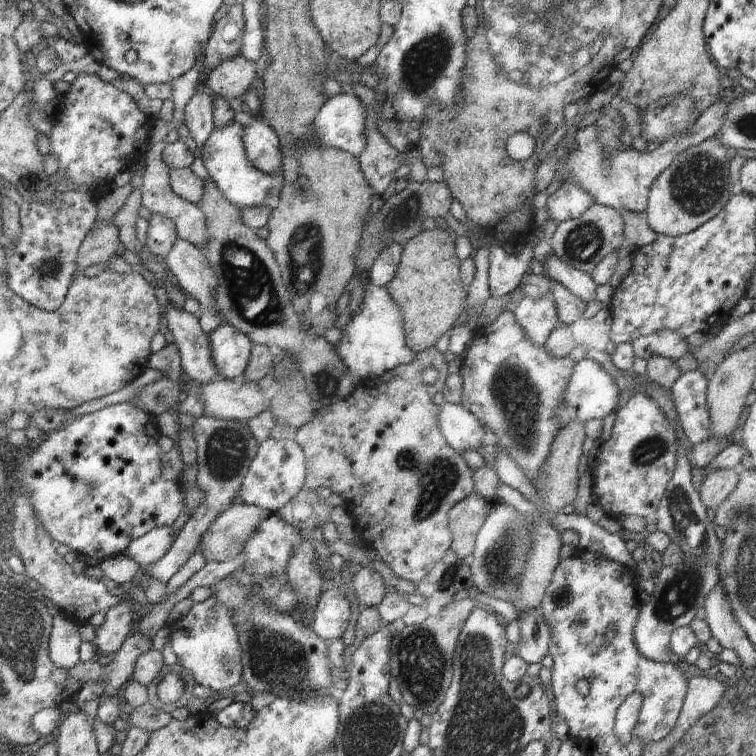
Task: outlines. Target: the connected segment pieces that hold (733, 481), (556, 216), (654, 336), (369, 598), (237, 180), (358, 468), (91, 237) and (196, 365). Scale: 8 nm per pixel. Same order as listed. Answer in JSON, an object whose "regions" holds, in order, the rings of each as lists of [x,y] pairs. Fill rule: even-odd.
{"regions":[[[[738,469],[712,470],[703,474],[698,496],[705,508],[715,509],[737,486]]],[[[563,182],[559,188],[547,198],[547,210],[551,220],[561,224],[577,217],[593,205],[593,198],[571,182]]],[[[667,329],[637,337],[630,343],[634,356],[644,361],[651,355],[659,355],[671,360],[677,360],[685,353],[692,352],[689,344],[687,344],[682,336]]],[[[371,567],[362,568],[354,576],[354,589],[357,600],[364,607],[378,607],[388,593],[383,576]]],[[[231,122],[223,128],[215,128],[209,140],[199,149],[204,166],[210,178],[217,184],[221,194],[231,202],[237,204],[241,210],[255,208],[259,204],[267,204],[269,198],[275,194],[273,190],[281,190],[285,184],[283,173],[265,174],[259,170],[245,150],[245,128],[240,123]]],[[[433,346],[418,353],[415,362],[399,365],[396,369],[383,374],[381,378],[371,378],[371,386],[369,386],[366,380],[362,381],[349,398],[342,401],[331,401],[330,405],[319,408],[315,418],[309,424],[297,429],[294,434],[294,439],[300,443],[303,452],[305,452],[305,464],[307,464],[307,468],[305,468],[307,470],[305,487],[315,491],[317,488],[323,488],[324,486],[344,498],[348,511],[355,518],[356,533],[363,538],[363,543],[377,550],[381,559],[392,569],[392,572],[397,577],[410,580],[415,584],[425,580],[433,572],[433,568],[437,566],[437,563],[441,562],[445,554],[448,553],[448,550],[452,548],[453,538],[450,526],[450,510],[458,502],[465,500],[465,498],[471,496],[476,491],[475,474],[472,468],[467,466],[463,456],[447,442],[439,426],[439,412],[442,409],[442,403],[439,398],[446,385],[446,370],[447,366],[443,358],[443,352],[439,352],[436,346]],[[429,366],[435,368],[439,374],[439,378],[431,385],[423,382],[423,370],[429,368]]],[[[95,221],[80,248],[79,268],[89,268],[93,264],[111,261],[118,256],[122,250],[119,234],[121,230],[115,224]]],[[[171,302],[166,304],[165,318],[180,352],[182,370],[203,386],[218,380],[211,334],[203,330],[200,319]]]]}

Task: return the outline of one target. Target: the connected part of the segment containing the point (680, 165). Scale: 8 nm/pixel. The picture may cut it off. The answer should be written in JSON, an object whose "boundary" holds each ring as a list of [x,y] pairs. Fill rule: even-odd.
{"boundary":[[[711,136],[701,144],[681,150],[669,166],[657,175],[649,187],[644,210],[645,220],[653,232],[668,237],[681,236],[717,216],[731,193],[736,191],[731,189],[729,161],[723,161],[729,157],[725,154],[726,150],[727,146],[723,146],[717,136]]]}

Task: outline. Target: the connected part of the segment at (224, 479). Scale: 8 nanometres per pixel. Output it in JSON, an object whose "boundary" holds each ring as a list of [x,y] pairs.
{"boundary":[[[201,416],[194,419],[191,428],[197,442],[197,483],[199,488],[207,494],[207,498],[182,526],[172,549],[147,570],[149,575],[157,578],[159,582],[168,583],[181,570],[181,566],[187,564],[191,556],[199,550],[203,535],[209,532],[213,522],[233,506],[233,499],[239,496],[249,467],[259,454],[260,444],[256,438],[253,438],[247,421],[219,420],[215,417]]]}

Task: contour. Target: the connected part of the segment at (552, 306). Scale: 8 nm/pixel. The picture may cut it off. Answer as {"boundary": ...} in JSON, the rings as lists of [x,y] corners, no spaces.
{"boundary":[[[552,290],[543,298],[524,297],[514,310],[517,322],[525,330],[527,338],[533,344],[544,346],[547,338],[551,336],[558,324],[556,299],[553,298]]]}

